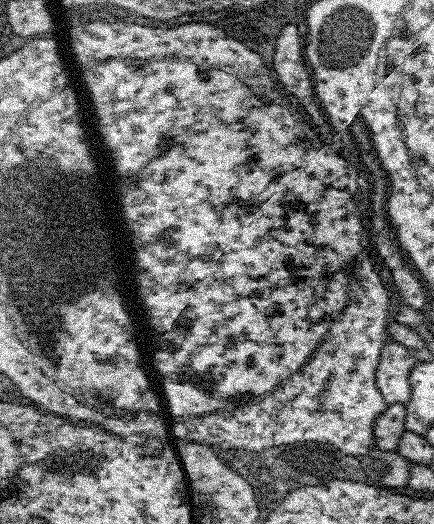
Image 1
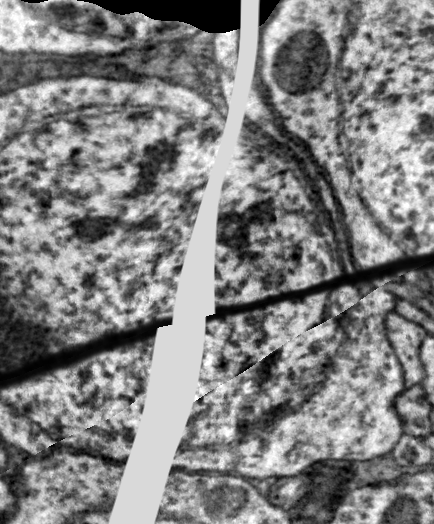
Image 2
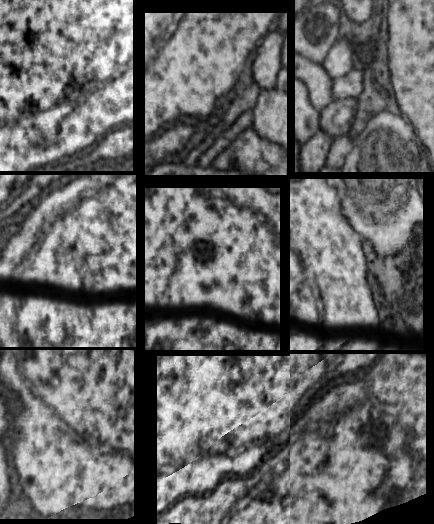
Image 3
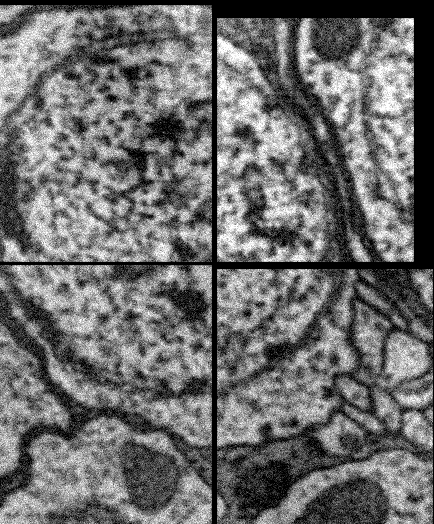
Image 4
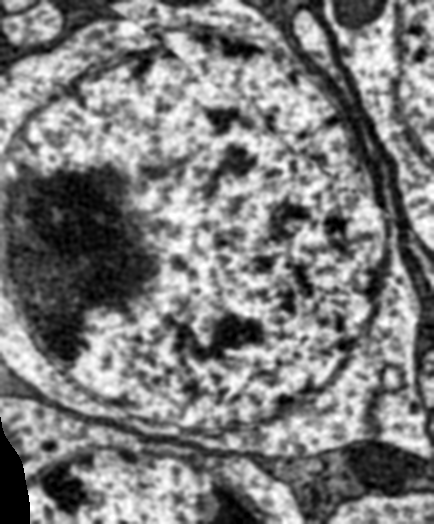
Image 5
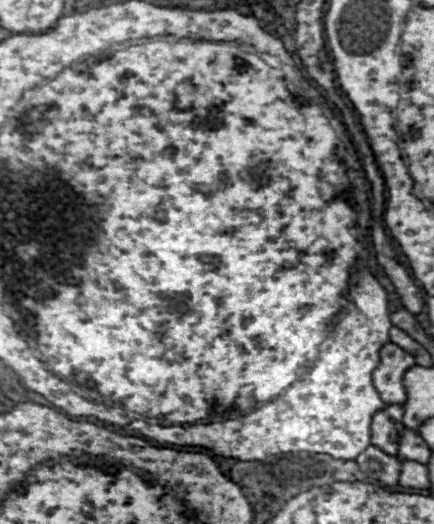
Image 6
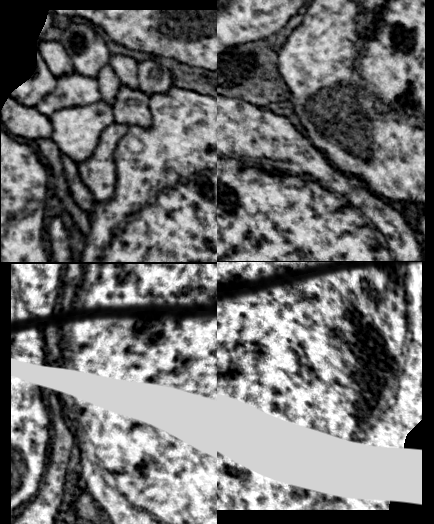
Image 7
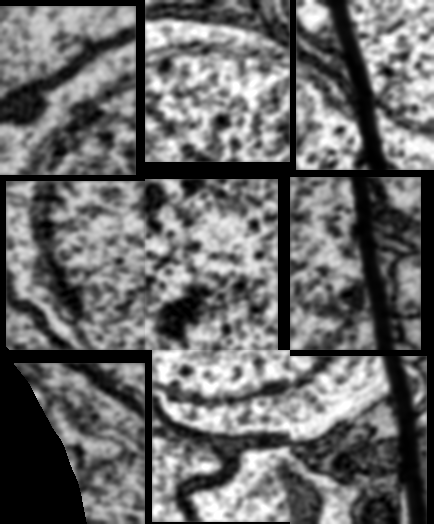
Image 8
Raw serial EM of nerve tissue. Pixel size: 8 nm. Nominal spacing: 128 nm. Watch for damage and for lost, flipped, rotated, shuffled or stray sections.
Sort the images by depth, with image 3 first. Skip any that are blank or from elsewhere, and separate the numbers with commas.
3, 8, 4, 7, 2, 6, 1, 5

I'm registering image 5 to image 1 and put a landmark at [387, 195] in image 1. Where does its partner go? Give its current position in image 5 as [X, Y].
[390, 180]

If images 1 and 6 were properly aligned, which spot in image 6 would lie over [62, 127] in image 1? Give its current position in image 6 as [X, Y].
[46, 122]

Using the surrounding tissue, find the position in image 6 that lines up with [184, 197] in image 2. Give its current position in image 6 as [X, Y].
[238, 138]

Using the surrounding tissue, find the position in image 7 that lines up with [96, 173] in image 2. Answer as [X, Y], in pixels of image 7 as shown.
[210, 483]

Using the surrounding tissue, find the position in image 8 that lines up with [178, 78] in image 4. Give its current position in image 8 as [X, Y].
[174, 86]

